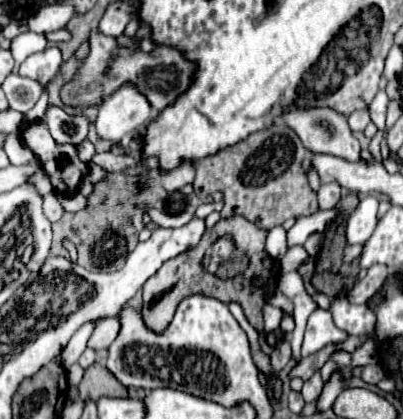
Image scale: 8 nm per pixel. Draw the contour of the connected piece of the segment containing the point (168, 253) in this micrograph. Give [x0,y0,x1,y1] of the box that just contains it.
[58,219,206,351]

